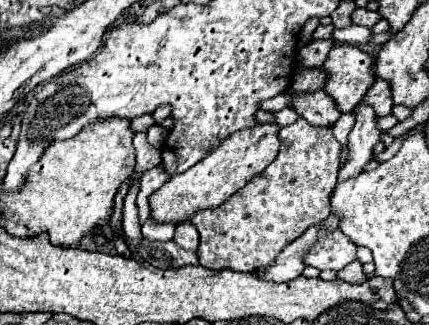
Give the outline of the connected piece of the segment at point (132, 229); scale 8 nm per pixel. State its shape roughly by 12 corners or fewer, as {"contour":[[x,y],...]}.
{"contour":[[139,184],[129,188],[123,208],[123,232],[133,246],[141,244],[135,196]]}

